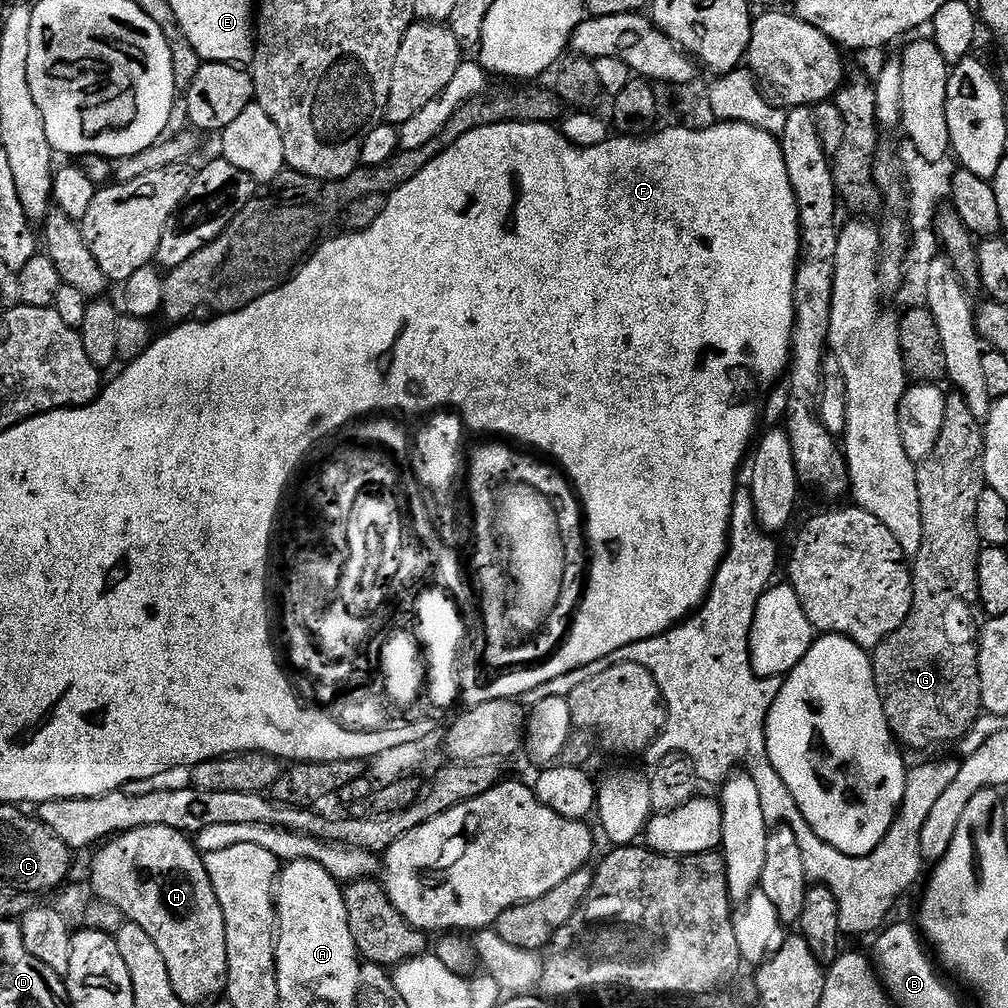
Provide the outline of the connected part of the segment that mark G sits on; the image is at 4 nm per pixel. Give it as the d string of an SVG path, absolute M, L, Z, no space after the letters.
M952 394L948 396L948 401L946 402L946 418L942 418L942 434L938 438L938 442L934 446L934 450L930 450L930 454L925 460L919 461L916 466L916 477L918 478L918 502L922 506L922 542L920 543L920 549L918 554L914 557L914 563L911 565L912 569L912 609L910 614L906 618L906 622L902 622L902 626L898 630L894 630L894 634L890 634L883 640L878 647L871 649L870 655L872 658L872 669L874 670L874 678L876 679L876 689L878 694L882 698L882 710L886 714L886 722L890 726L893 737L905 749L908 748L936 748L939 744L948 744L953 740L953 742L959 742L967 734L969 730L975 725L975 722L982 715L982 709L984 703L982 702L982 686L980 685L980 649L978 647L978 641L980 638L981 625L976 624L976 612L978 616L978 608L980 602L980 595L978 594L978 558L980 557L980 549L982 547L980 542L980 535L978 534L978 497L982 495L982 490L985 488L984 482L984 434L982 431L981 421L974 418L974 414L970 414L970 406L964 401L964 397L959 394Z

